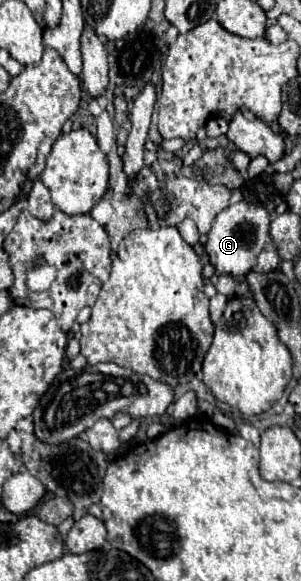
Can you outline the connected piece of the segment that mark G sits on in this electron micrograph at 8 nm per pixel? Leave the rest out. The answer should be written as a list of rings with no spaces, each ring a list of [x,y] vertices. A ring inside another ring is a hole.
[[[240,201],[236,205],[226,207],[216,215],[212,221],[212,229],[208,233],[206,241],[206,253],[210,257],[210,263],[218,273],[228,273],[236,279],[244,279],[250,271],[272,271],[278,265],[278,253],[276,245],[270,239],[268,225],[270,225],[270,213],[264,207]]]

